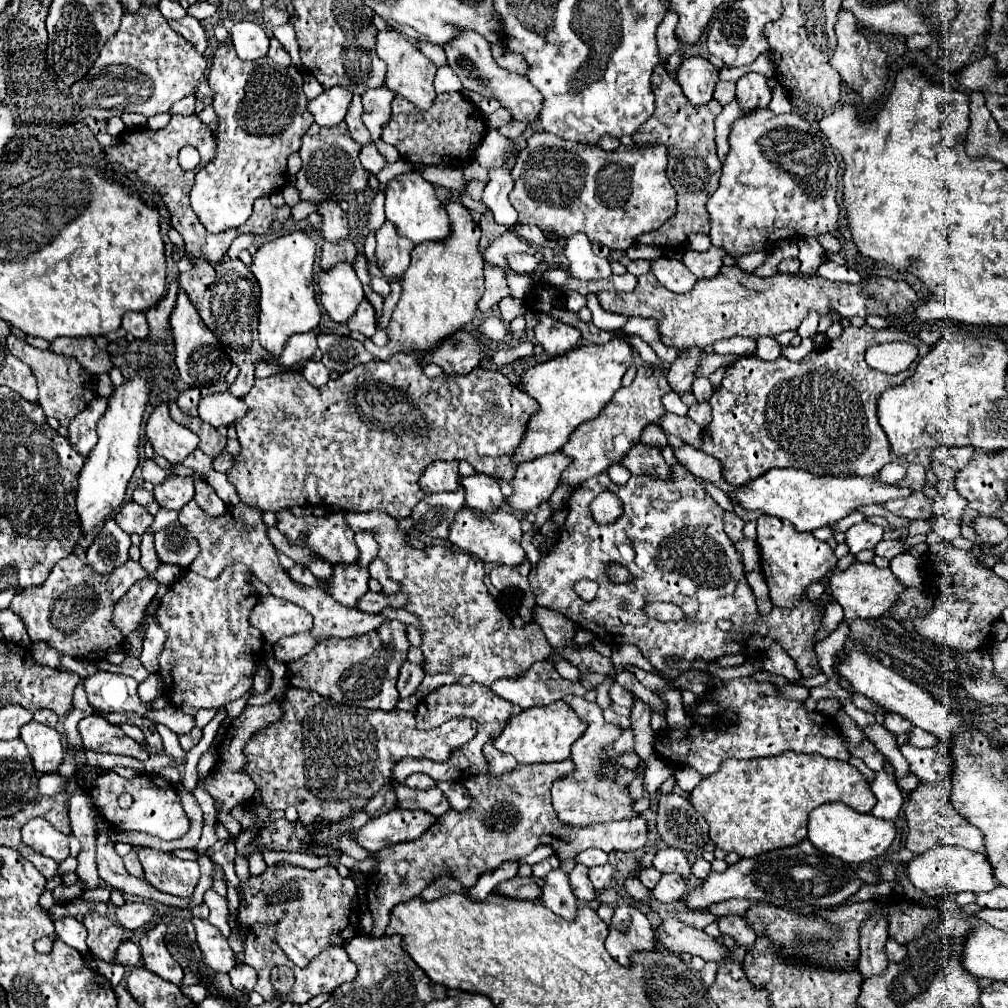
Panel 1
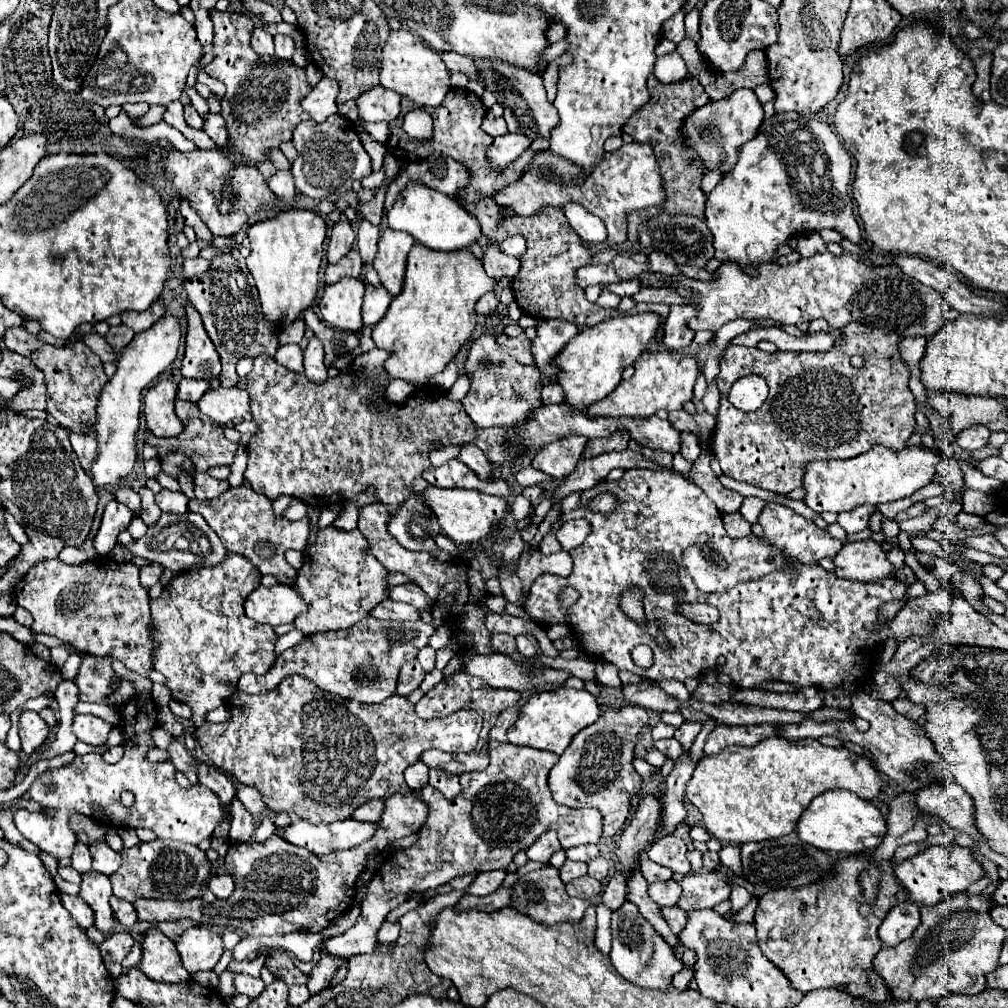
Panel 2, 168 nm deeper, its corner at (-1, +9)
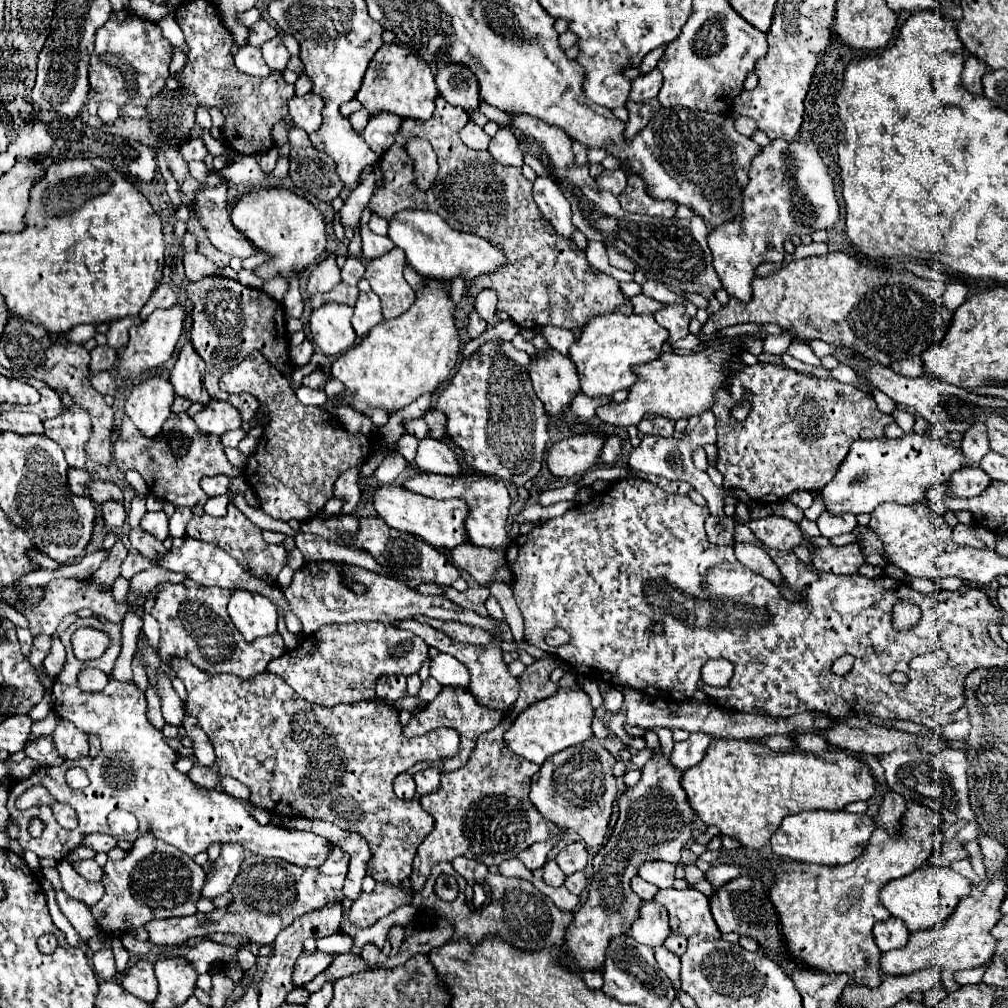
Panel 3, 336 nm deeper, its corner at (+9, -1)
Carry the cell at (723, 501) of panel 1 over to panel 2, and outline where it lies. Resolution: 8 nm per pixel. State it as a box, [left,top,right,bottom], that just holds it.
[682,433,700,461]

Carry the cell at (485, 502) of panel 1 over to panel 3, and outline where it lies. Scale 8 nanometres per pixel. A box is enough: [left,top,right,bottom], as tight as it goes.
[416,437,460,475]

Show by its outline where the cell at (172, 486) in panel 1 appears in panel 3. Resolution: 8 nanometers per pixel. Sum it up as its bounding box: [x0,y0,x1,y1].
[140,511,168,541]

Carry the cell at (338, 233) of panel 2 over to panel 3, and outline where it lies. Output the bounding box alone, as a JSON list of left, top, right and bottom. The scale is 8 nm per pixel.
[306,255,340,295]

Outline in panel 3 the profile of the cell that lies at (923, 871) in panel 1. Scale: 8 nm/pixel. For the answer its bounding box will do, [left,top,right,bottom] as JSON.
[880,865,970,933]

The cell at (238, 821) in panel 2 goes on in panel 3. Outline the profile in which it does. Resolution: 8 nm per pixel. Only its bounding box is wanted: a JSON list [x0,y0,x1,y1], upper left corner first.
[202,843,244,899]

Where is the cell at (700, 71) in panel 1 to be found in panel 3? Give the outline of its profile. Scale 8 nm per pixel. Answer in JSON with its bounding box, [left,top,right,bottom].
[630,69,662,101]

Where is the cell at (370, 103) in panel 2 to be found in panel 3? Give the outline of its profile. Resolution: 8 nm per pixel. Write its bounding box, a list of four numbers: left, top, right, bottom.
[364,115,402,157]

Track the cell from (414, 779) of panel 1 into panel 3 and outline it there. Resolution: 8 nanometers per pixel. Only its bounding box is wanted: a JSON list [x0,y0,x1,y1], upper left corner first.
[394,773,416,799]

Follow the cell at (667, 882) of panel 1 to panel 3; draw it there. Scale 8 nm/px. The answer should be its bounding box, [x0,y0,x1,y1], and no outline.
[630,901,670,949]

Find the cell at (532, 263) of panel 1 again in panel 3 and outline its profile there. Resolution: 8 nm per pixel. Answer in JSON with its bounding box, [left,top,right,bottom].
[388,211,506,283]

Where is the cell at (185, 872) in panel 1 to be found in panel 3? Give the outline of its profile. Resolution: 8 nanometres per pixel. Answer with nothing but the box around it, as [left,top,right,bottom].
[92,833,204,933]

